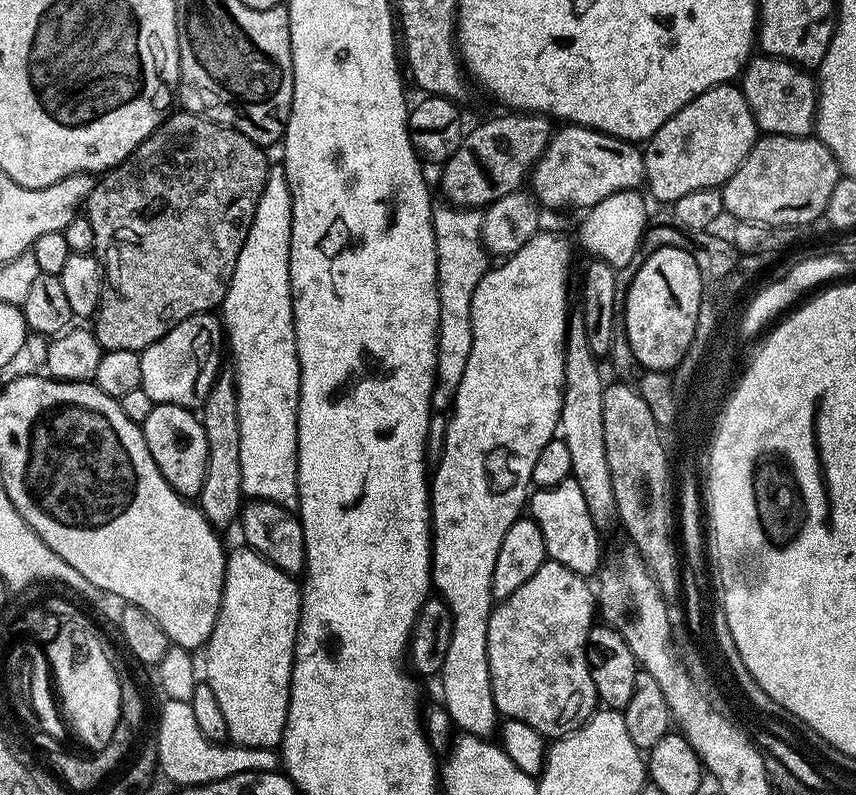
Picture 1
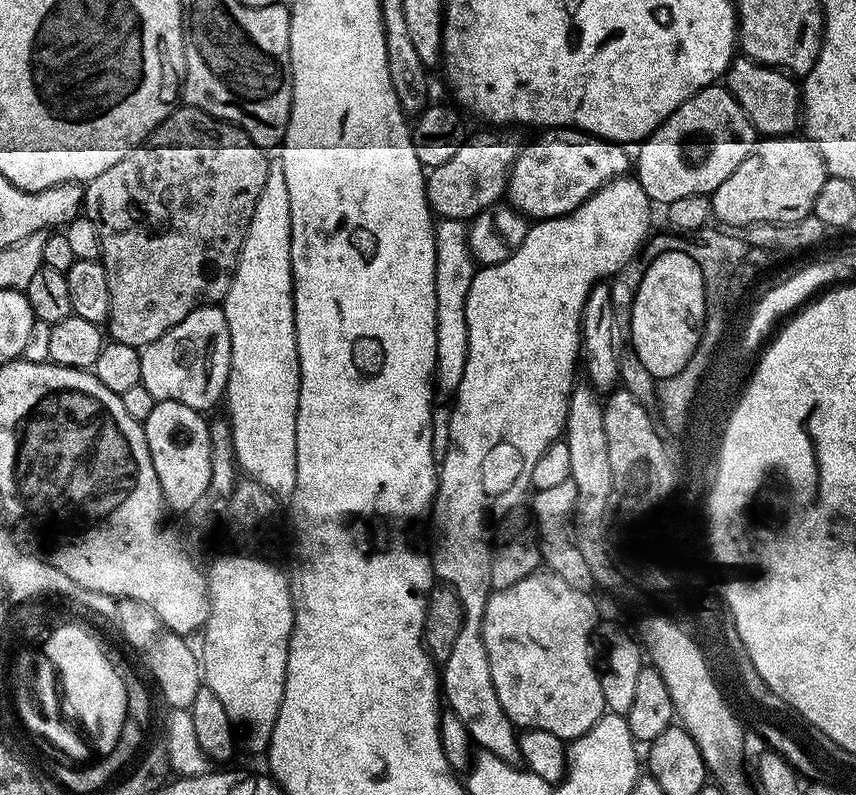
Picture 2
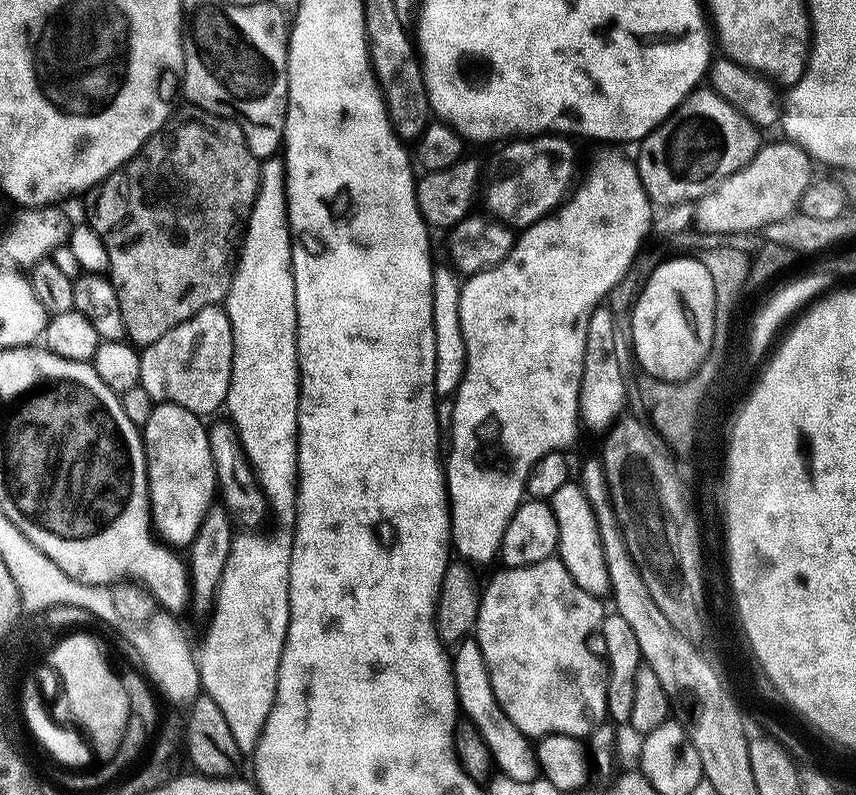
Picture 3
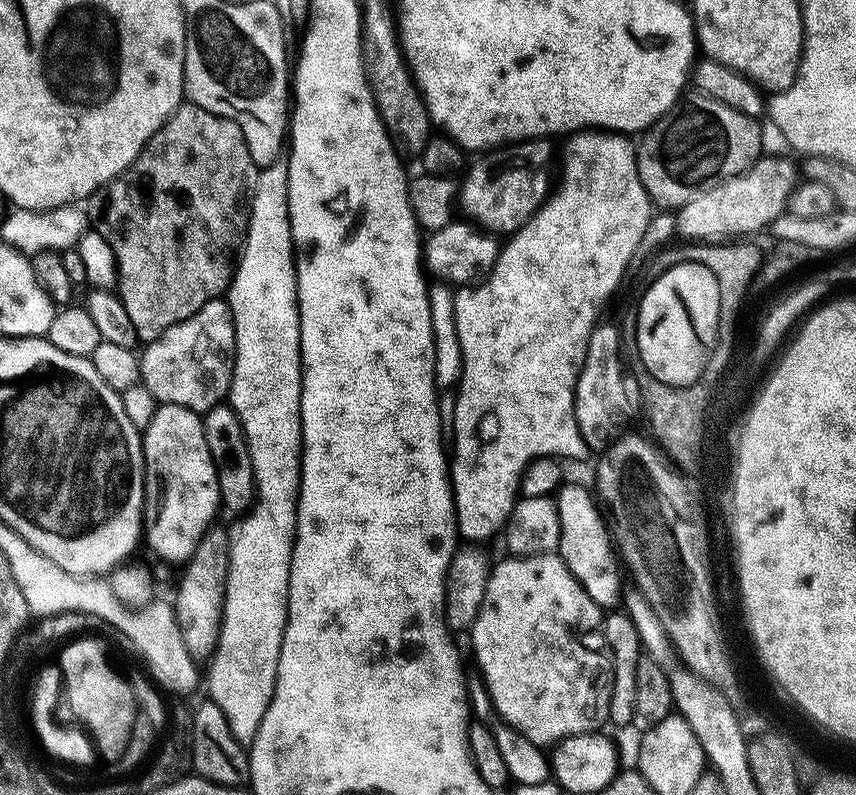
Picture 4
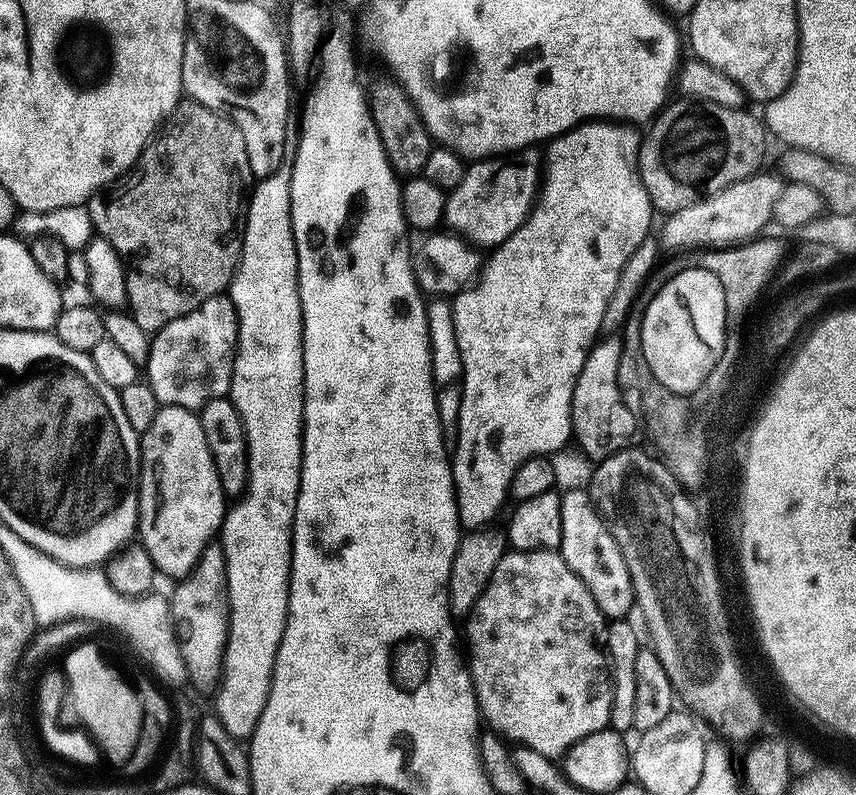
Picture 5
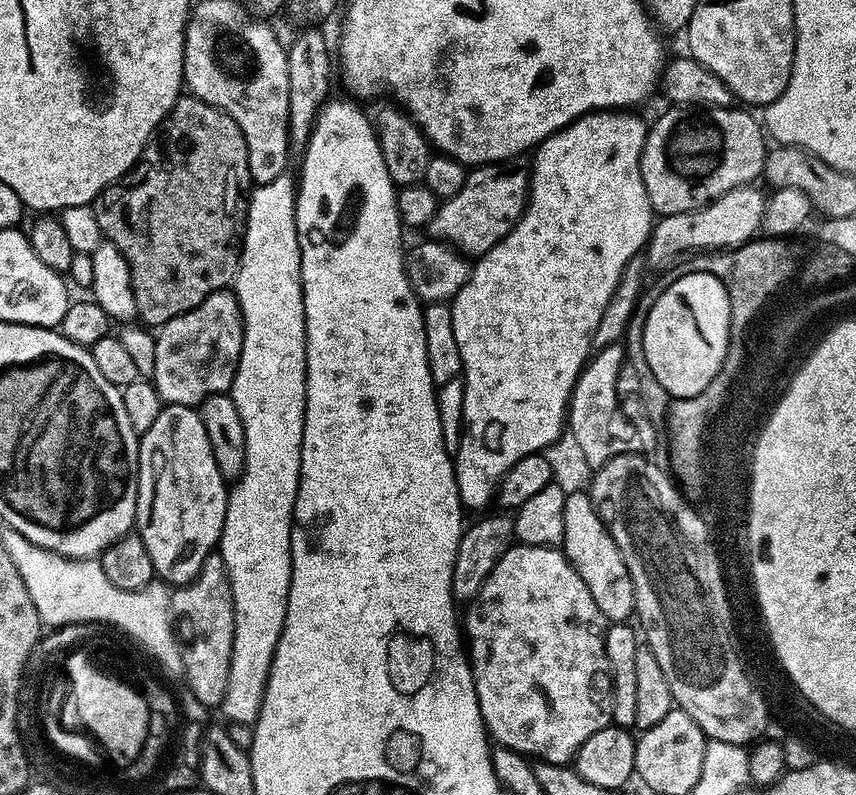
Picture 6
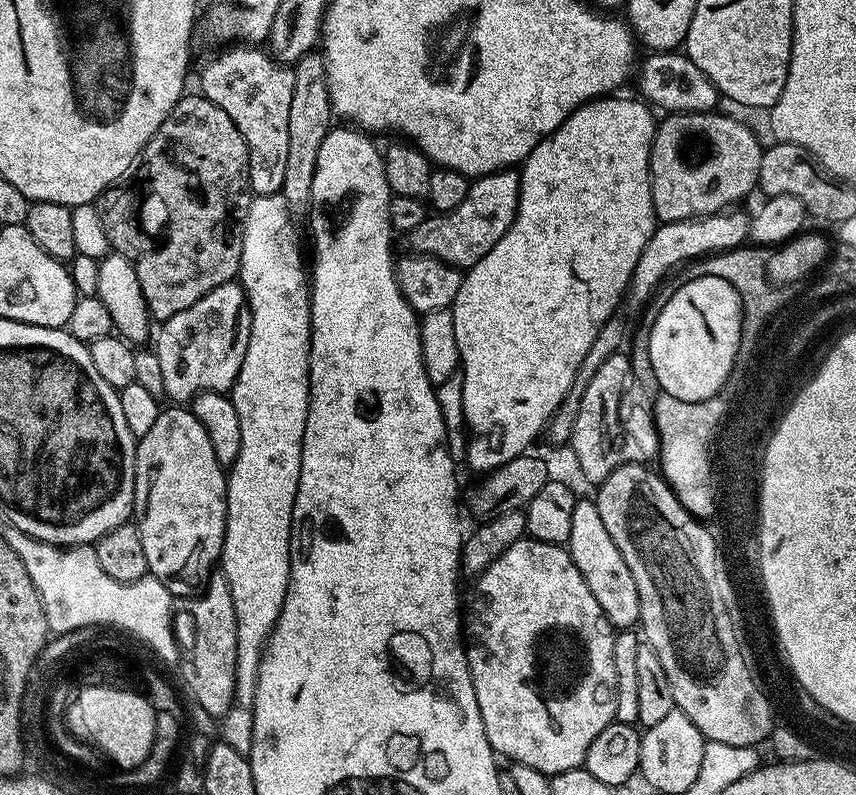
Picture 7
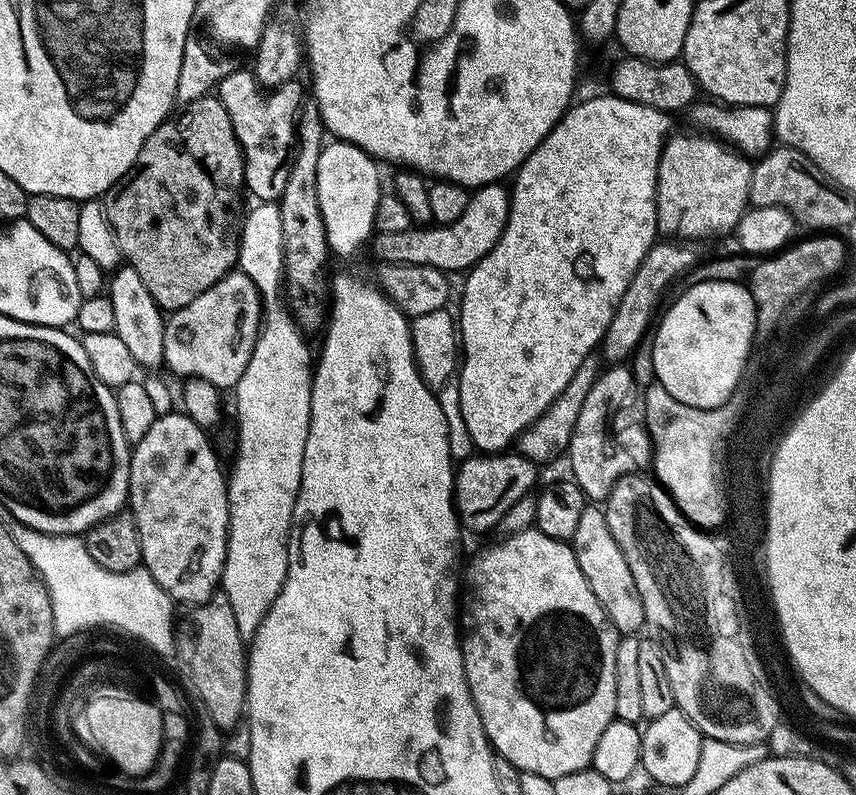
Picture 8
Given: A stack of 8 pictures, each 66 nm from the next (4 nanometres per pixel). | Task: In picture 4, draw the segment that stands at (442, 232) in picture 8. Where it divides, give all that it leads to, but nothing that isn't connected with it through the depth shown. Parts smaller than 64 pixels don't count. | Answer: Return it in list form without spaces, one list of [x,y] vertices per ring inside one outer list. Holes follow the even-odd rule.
[[[548,138],[521,140],[507,149],[508,160],[480,160],[472,169],[469,167],[468,177],[464,184],[462,180],[458,190],[458,204],[463,215],[493,234],[518,231],[550,196],[554,184],[552,144]]]

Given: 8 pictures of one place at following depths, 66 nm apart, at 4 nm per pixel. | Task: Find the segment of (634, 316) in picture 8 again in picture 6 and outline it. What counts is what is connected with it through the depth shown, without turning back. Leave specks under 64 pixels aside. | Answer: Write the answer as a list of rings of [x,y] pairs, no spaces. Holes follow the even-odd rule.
[[[745,186],[722,194],[704,208],[695,208],[692,212],[682,214],[660,216],[653,223],[652,235],[648,237],[647,267],[659,269],[664,264],[663,260],[668,262],[681,254],[695,254],[701,250],[725,250],[747,243],[761,231],[765,203],[765,193],[760,193],[756,186]]]

